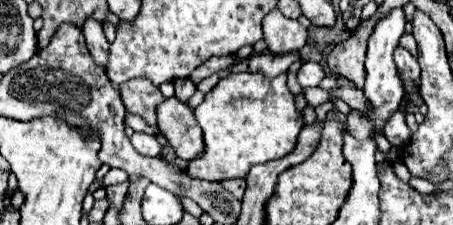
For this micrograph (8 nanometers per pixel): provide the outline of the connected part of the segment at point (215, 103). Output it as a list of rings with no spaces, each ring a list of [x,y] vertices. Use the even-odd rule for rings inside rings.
[[[230,73],[220,79],[204,103],[194,109],[198,125],[204,131],[206,151],[188,163],[188,173],[206,181],[240,179],[248,175],[252,165],[290,153],[304,127],[304,117],[296,109],[286,82],[286,73],[272,79],[262,73]]]

